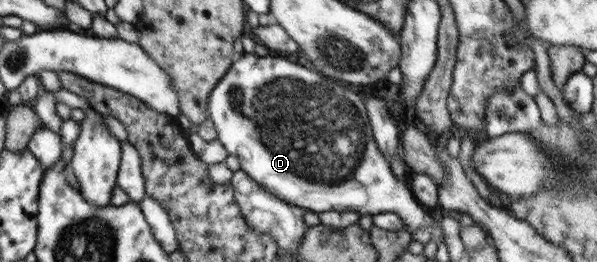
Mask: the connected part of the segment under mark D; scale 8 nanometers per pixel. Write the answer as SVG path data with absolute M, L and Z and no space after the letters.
M271 53L263 58L255 54L243 54L235 57L233 64L230 66L226 75L218 81L218 84L212 89L209 96L208 108L210 120L214 124L217 131L218 141L224 146L230 155L238 156L241 169L250 178L253 178L266 192L271 192L280 200L287 201L288 204L304 208L306 211L326 212L330 210L354 211L358 215L371 214L377 215L380 212L393 212L397 214L408 226L408 230L422 230L427 226L434 226L435 221L431 215L428 215L422 207L421 203L412 194L411 186L406 183L406 179L400 180L390 169L390 160L385 159L378 146L374 141L373 132L370 127L370 119L366 112L365 102L360 98L360 94L354 94L347 88L338 85L335 80L329 79L326 75L316 74L308 68L304 68L294 60L286 60L286 58L276 58L276 54Z

